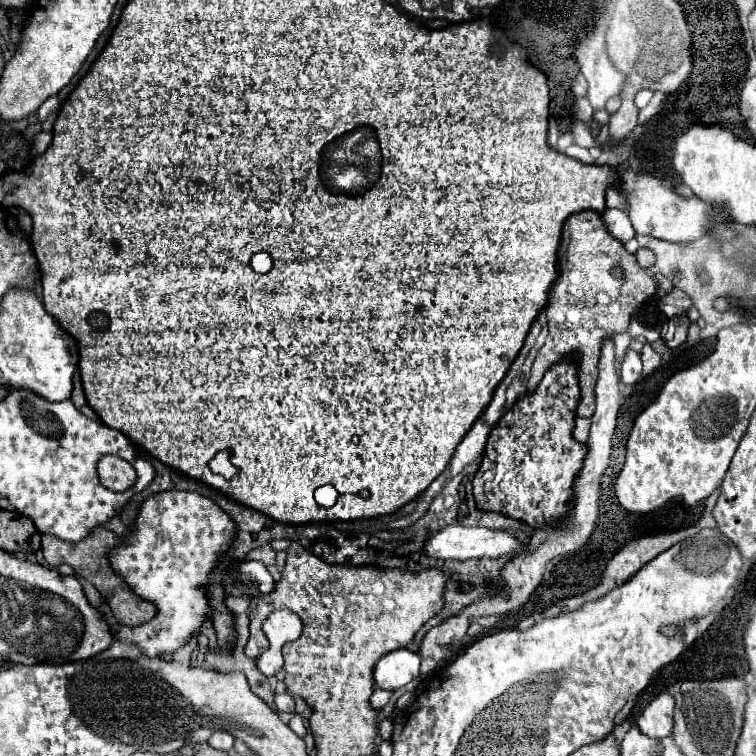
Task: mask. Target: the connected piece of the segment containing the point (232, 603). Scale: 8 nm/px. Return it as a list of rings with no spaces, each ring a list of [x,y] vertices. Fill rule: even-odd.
[[[227,596],[225,604],[235,612],[235,614],[241,614],[241,612],[247,612],[249,606],[251,606],[251,596]]]

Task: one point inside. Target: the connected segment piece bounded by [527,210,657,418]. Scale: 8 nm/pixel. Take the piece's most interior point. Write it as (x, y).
(587, 302)

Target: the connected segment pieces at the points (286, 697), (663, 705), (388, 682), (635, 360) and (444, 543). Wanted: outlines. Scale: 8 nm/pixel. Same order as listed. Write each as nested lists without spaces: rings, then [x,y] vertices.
[[[289,692],[285,694],[275,694],[275,706],[279,712],[293,712],[295,704],[293,704],[293,696]]]
[[[669,692],[659,694],[637,718],[637,726],[651,738],[665,738],[673,730],[673,706],[675,700]]]
[[[399,648],[385,654],[373,670],[375,686],[385,690],[397,690],[409,684],[419,676],[419,662],[421,662],[421,656],[407,648]]]
[[[627,348],[625,358],[621,362],[621,382],[623,384],[635,384],[641,376],[641,354],[633,348]]]
[[[445,526],[423,542],[423,552],[439,560],[499,558],[521,550],[521,542],[507,532],[469,526]]]

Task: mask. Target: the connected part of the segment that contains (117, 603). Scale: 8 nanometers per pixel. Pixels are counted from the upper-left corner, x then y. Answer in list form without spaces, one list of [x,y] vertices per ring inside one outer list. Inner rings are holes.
[[[95,528],[95,530],[91,530],[81,542],[61,542],[59,538],[53,538],[53,536],[45,534],[45,536],[41,536],[41,550],[43,550],[43,556],[45,556],[45,560],[49,562],[49,566],[69,564],[69,566],[75,570],[77,578],[85,578],[87,582],[91,582],[91,584],[99,590],[99,594],[109,602],[111,612],[113,612],[113,616],[117,618],[119,624],[139,626],[139,624],[145,624],[147,620],[153,618],[155,608],[153,608],[153,604],[149,604],[149,602],[137,598],[137,596],[125,586],[125,582],[121,582],[121,578],[115,576],[113,570],[109,568],[109,564],[107,564],[107,560],[105,560],[105,554],[107,554],[107,552],[113,548],[113,544],[117,544],[117,542],[119,542],[119,538],[117,538],[113,532],[109,532],[109,530],[105,530],[105,528]]]

